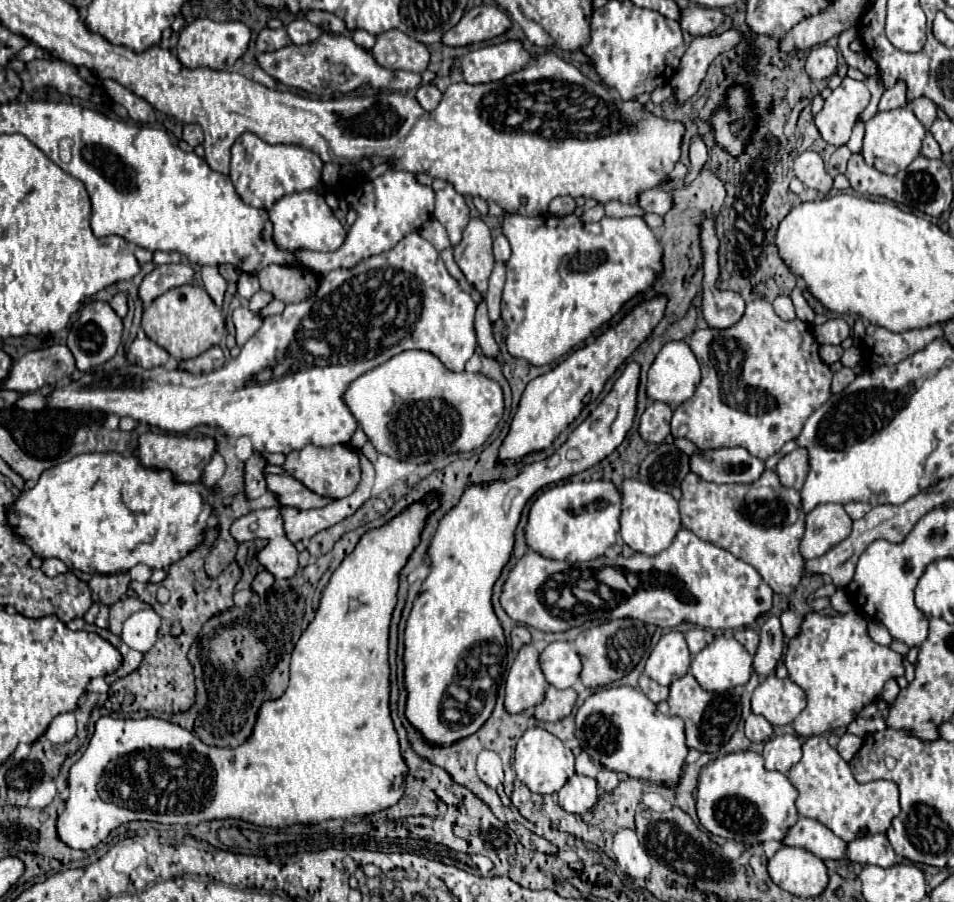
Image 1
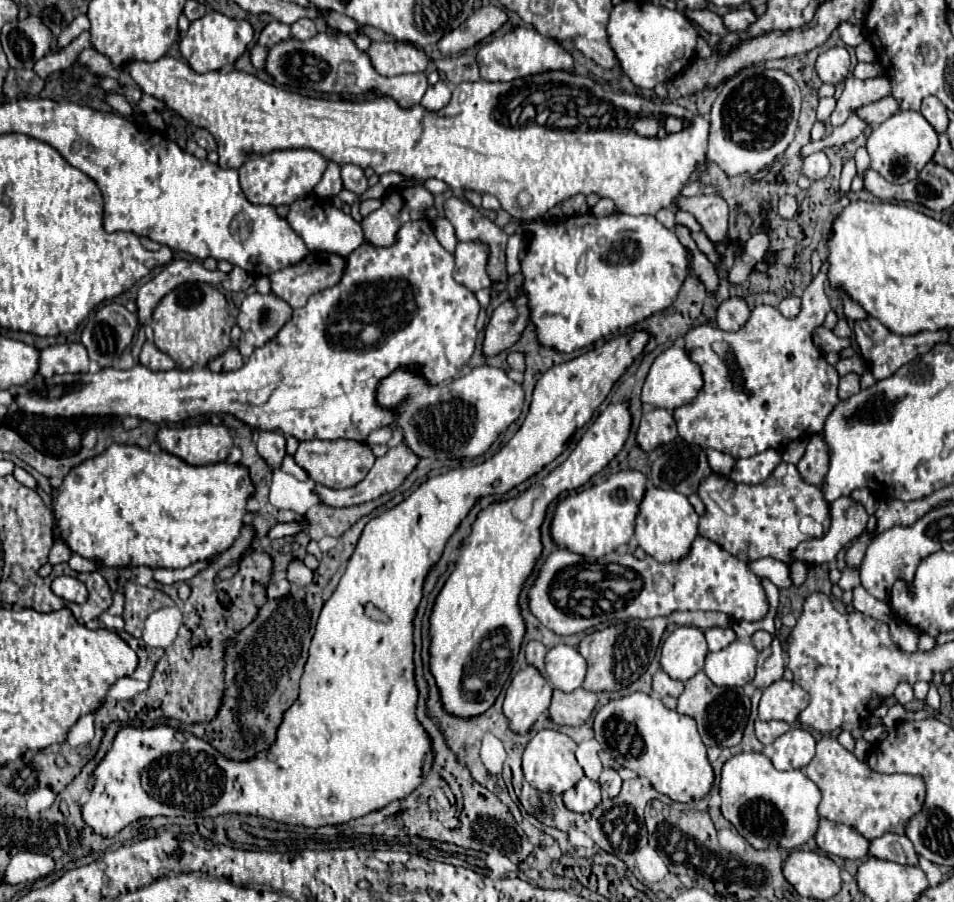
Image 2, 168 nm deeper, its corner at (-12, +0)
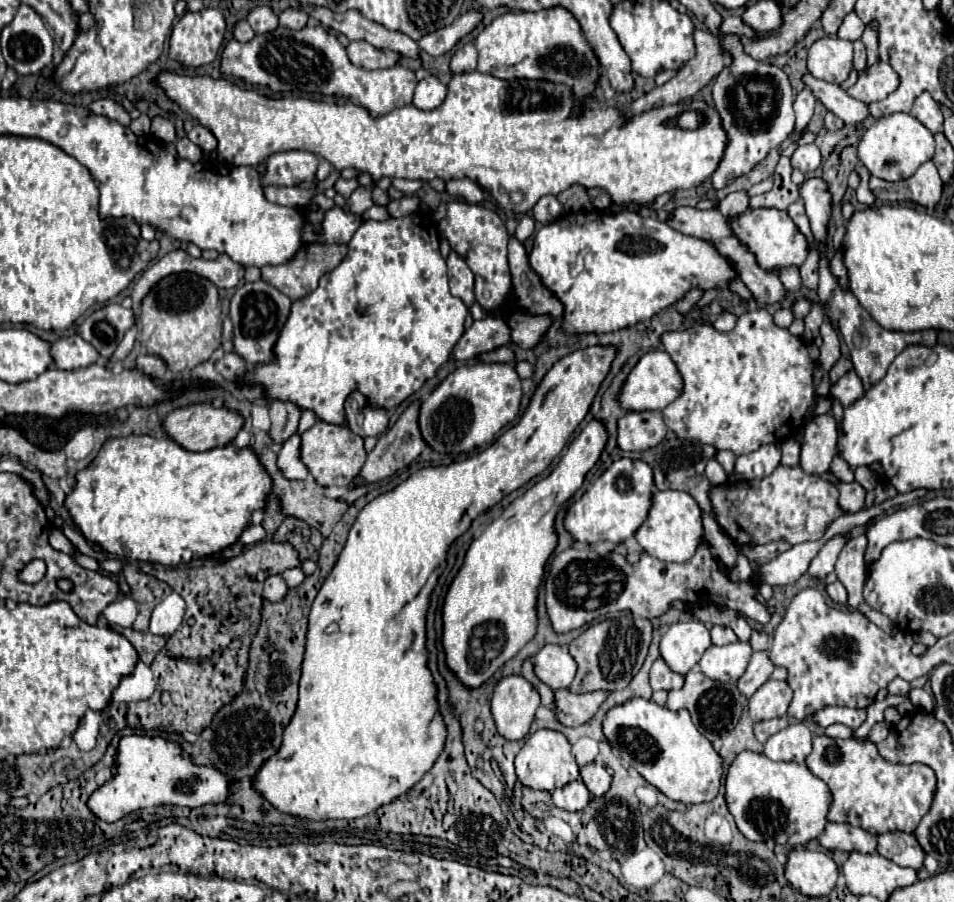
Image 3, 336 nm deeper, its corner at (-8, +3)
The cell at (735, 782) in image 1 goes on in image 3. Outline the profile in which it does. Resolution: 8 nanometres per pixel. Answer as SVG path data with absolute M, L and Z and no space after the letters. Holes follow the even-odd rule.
M739 752L733 764L729 766L725 778L725 802L729 812L735 818L739 832L753 842L767 842L773 840L775 844L789 844L789 846L803 846L809 840L817 838L825 824L827 824L827 810L831 806L831 792L827 784L815 778L807 766L795 762L773 762L763 754L757 752Z

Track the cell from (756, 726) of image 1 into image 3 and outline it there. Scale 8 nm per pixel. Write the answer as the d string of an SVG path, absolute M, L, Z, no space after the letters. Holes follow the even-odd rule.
M787 716L773 718L773 720L763 720L763 722L755 722L753 724L753 732L755 732L755 738L759 742L767 742L769 736L773 736L779 730L783 730L785 726L789 726L789 718Z

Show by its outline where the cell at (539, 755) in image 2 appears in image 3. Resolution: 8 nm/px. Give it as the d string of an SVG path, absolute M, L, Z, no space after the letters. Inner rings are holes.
M537 730L531 734L515 758L515 770L521 784L533 790L555 790L579 778L579 766L571 754L569 740L555 730Z

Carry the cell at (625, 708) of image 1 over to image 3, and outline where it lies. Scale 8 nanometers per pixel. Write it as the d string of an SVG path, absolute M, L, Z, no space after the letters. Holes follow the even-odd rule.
M631 698L605 714L603 734L611 748L667 798L699 804L717 796L721 786L721 756L695 728L687 710L673 712L653 700Z

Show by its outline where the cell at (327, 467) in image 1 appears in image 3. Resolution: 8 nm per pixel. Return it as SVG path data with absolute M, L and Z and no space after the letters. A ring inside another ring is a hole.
M317 422L313 428L301 434L301 460L321 486L349 486L365 464L365 458L367 452L363 448L363 438L345 426Z

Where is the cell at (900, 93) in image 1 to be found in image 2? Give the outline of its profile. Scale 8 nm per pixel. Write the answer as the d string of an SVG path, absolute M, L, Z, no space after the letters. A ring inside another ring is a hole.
M889 95L889 97L883 97L879 101L875 101L875 103L869 103L865 107L855 109L853 115L857 115L859 119L863 119L869 125L879 125L897 111L899 111L899 103L895 103L895 99Z

